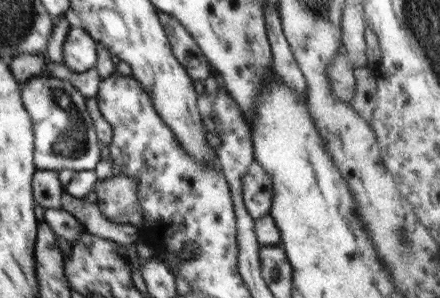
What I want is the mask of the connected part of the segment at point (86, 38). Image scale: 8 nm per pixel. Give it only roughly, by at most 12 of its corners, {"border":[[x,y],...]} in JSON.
{"border":[[72,22],[63,63],[73,72],[96,67],[97,42]]}

